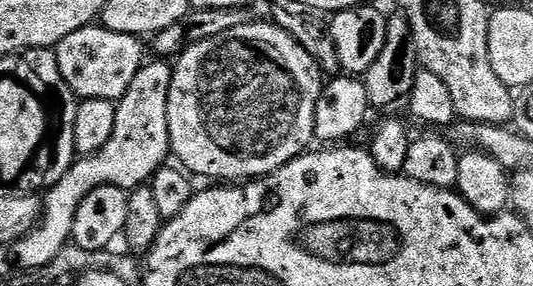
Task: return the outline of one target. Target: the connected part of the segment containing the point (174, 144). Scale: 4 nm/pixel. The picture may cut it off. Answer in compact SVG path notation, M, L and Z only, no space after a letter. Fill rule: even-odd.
M254 20L245 26L231 28L231 32L223 32L219 36L211 36L201 43L188 45L176 59L173 66L171 92L167 96L167 128L169 129L169 148L172 157L190 175L201 178L222 178L222 183L237 184L242 180L263 178L267 174L274 174L280 166L286 166L292 158L306 153L314 145L315 139L315 108L319 104L323 75L317 64L314 51L308 45L296 42L287 31L274 26L269 20Z

